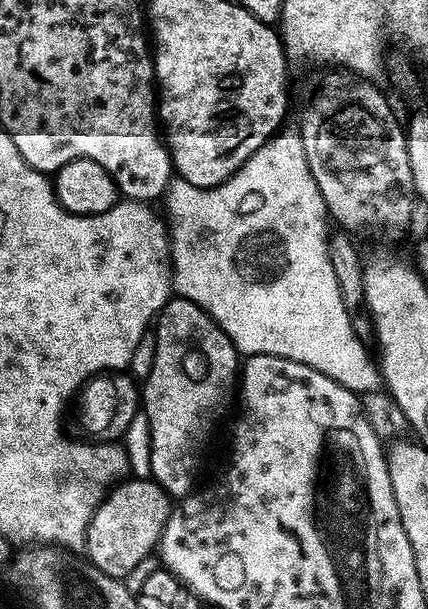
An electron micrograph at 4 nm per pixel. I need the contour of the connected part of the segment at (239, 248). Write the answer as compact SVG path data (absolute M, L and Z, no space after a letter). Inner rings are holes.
M278 131L272 136L229 180L224 180L219 186L214 188L199 188L196 184L177 178L170 183L165 190L163 205L165 204L164 215L167 217L167 227L169 230L169 251L171 253L171 271L173 273L173 287L176 295L183 300L190 300L196 307L201 308L211 319L229 335L231 342L236 346L238 353L250 356L278 356L299 362L303 366L311 366L319 370L319 374L327 374L335 382L339 382L347 390L364 394L376 392L382 387L381 370L378 361L367 349L366 341L360 340L351 330L351 322L347 310L343 306L343 298L339 290L339 282L335 282L335 270L331 267L329 257L329 237L330 229L325 229L327 213L325 203L319 194L319 186L307 166L307 154L303 150L300 131L285 132Z

